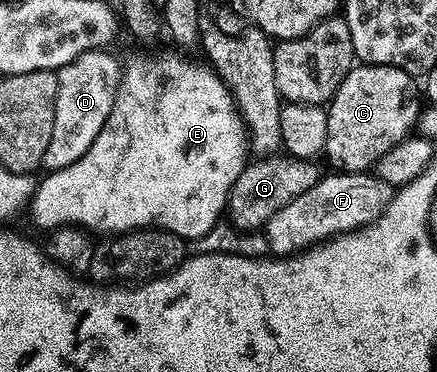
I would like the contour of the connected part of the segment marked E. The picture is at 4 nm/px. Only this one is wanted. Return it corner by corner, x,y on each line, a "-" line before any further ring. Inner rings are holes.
134,61
130,66
128,64
125,66
118,98
114,101
112,111
108,115
100,135
96,135
92,147
88,147
88,151
84,151
84,155
80,155
80,159
76,159
76,163
63,169
47,172
46,178
37,182
34,195
30,198
28,213
34,216
34,221
40,228
48,229
47,231
54,231
59,227
77,227
79,230
89,231
91,234
121,235
156,229
174,233
183,239
191,239
190,237
202,239
210,229
219,224
221,217
218,216
223,216
232,187
247,164
248,138
246,129
234,108
234,98
230,96
229,89
218,78
217,73
213,71
205,73
204,70
196,69
184,61

